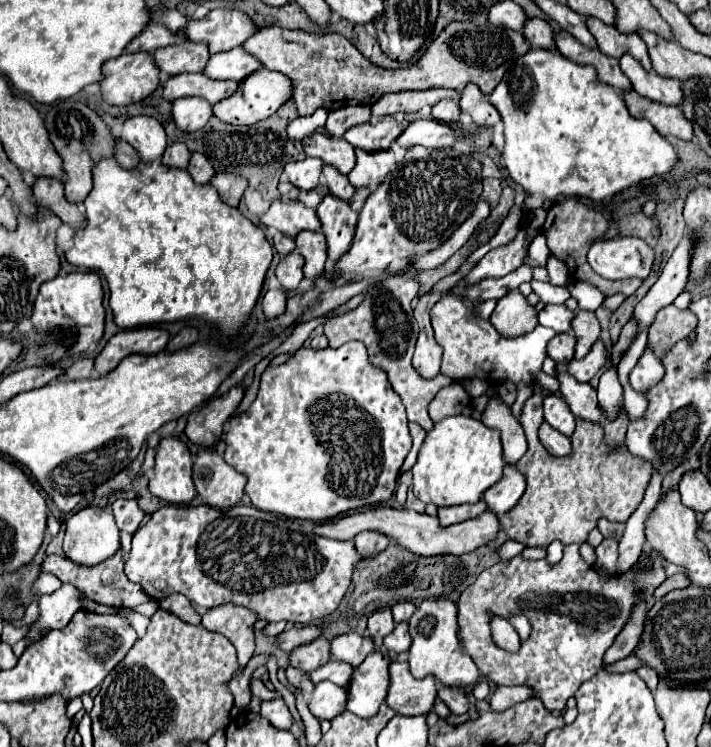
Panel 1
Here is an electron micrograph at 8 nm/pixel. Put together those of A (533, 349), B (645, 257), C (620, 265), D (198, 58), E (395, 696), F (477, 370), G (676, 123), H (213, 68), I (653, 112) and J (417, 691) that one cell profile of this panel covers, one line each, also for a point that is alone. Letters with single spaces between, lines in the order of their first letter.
A F
B C
D
E J
G I
H

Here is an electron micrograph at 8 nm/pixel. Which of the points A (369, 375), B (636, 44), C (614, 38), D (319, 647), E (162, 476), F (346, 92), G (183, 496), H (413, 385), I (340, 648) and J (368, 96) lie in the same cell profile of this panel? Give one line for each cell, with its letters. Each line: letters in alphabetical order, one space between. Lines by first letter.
A
B C
D
E G
F J
H
I

